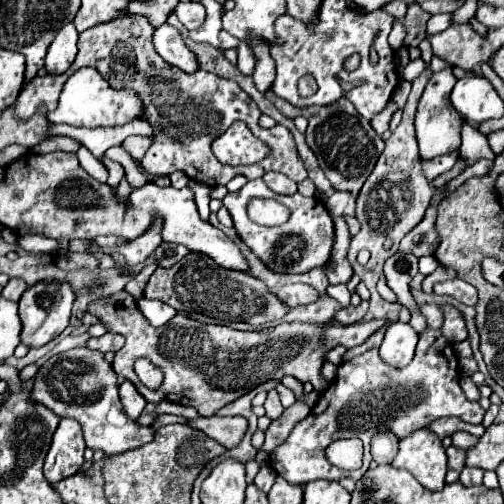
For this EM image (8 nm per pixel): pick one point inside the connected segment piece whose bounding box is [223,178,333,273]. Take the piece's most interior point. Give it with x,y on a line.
305,242

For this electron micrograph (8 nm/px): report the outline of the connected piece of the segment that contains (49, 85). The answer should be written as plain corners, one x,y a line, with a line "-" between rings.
33,77
25,83
21,89
17,103
15,103
15,115
17,119
29,119
33,113
37,113
39,107
45,107
47,111
53,111
57,107
57,99
61,93
61,85
67,81
67,77

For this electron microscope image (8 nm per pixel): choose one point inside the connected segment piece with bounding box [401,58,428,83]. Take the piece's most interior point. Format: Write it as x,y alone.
414,68

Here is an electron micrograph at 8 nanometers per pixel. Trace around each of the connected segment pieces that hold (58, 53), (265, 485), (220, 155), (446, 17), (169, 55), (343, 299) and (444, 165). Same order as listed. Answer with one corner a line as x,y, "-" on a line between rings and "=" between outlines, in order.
69,23
57,33
55,41
49,45
45,57
47,73
49,75
65,73
69,65
75,61
75,55
77,55
77,29
73,23
=
269,465
261,467
259,473
257,473
257,477
255,477
255,485
257,485
257,489
261,489
263,493
269,493
269,489
273,487
275,477
277,477
277,473
275,473
=
235,121
211,143
211,149
223,165
255,165
269,155
269,147
259,137
253,137
243,121
=
451,13
431,15
431,19
429,19
429,23
427,23
427,35
441,33
441,31
445,31
451,23
453,23
453,15
451,15
=
161,25
155,29
153,35
153,45
155,51
173,67
185,71
185,73
195,73
199,69
199,61
195,57
195,53
187,47
187,43
183,41
181,33
171,27
171,25
=
329,285
329,287
327,287
327,293
329,293
333,299
337,299
337,301
341,303
341,307
343,307
343,309
345,309
345,307
349,307
351,293
347,291
347,287
345,287
345,285
=
459,151
441,155
441,157
433,157
433,161
421,161
421,167
423,167
425,177
427,177
429,181
433,181
437,175
449,171
449,169
455,165
455,161
457,161
457,153
459,153

